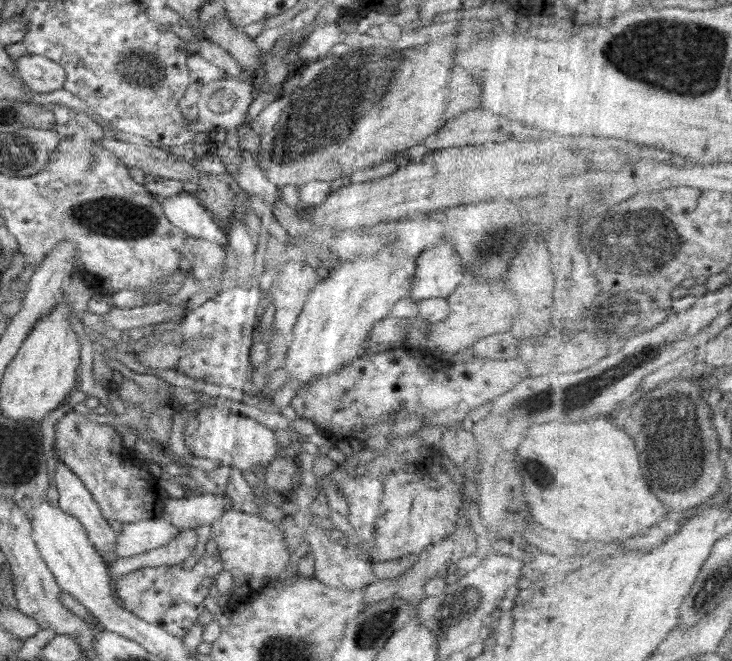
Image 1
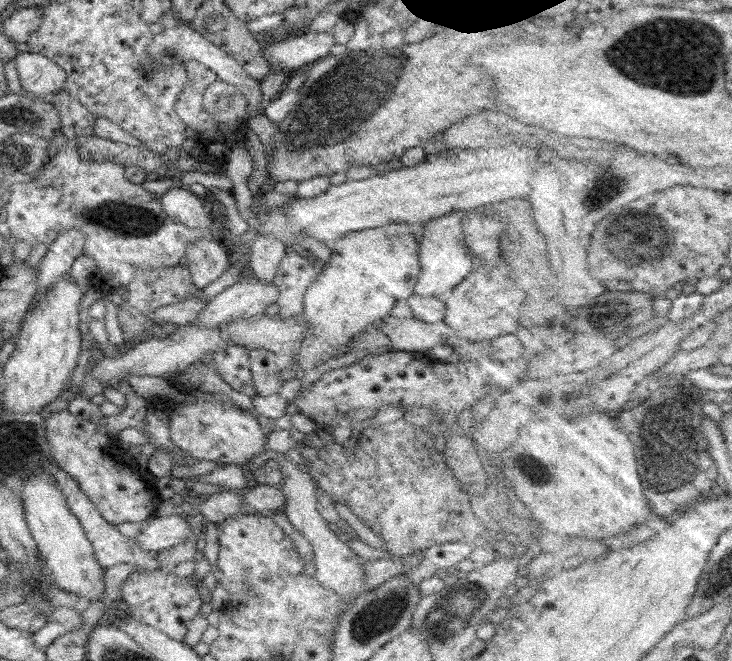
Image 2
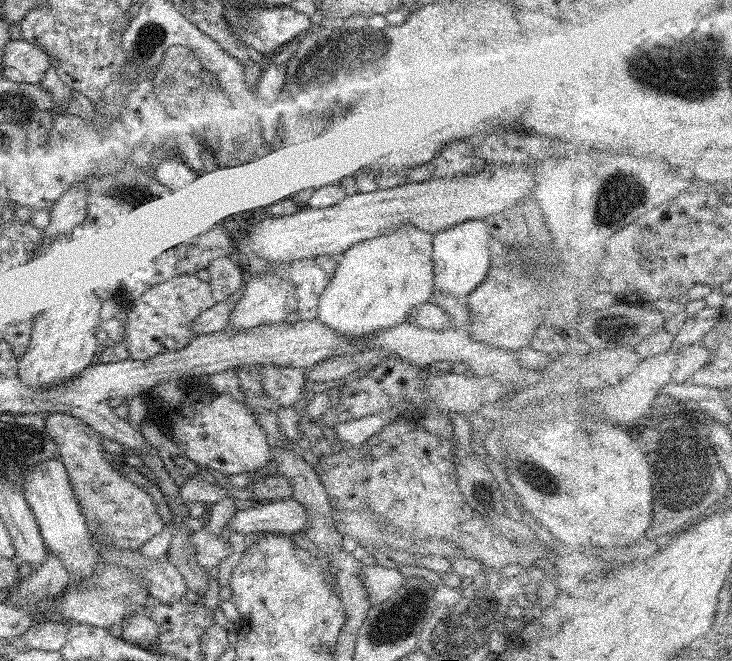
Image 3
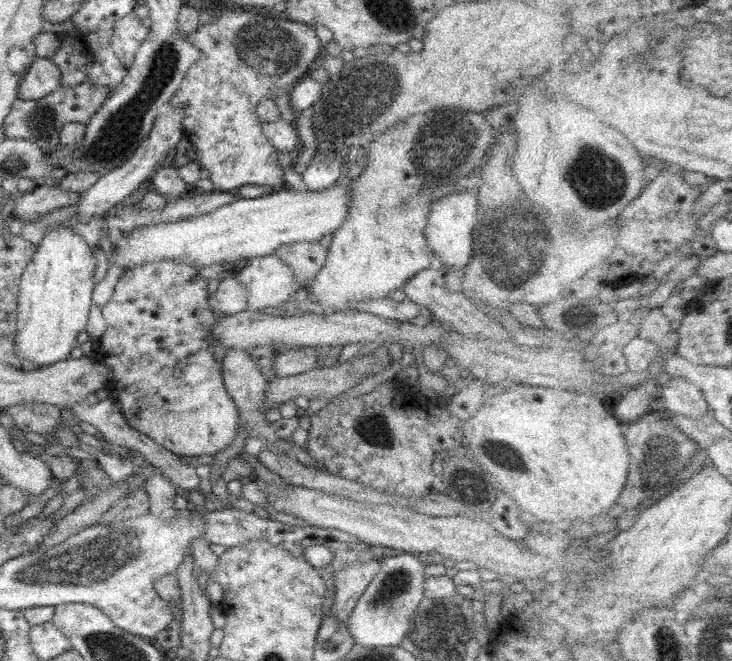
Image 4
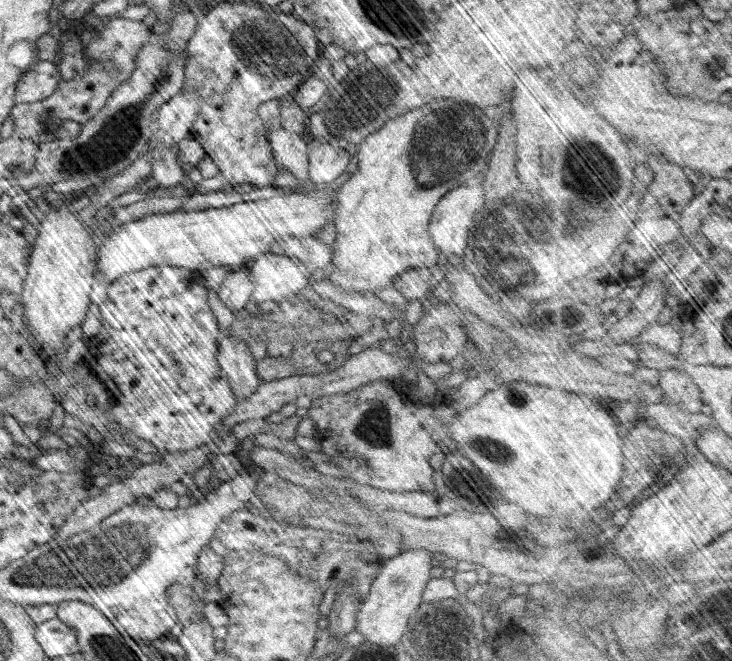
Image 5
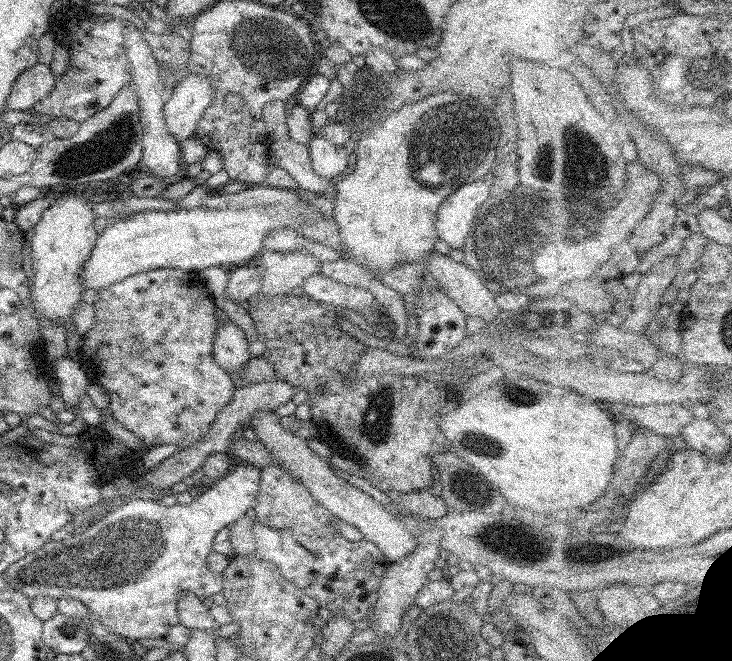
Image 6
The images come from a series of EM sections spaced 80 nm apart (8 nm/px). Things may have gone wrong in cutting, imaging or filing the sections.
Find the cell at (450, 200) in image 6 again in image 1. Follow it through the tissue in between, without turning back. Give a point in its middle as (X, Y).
(438, 272)

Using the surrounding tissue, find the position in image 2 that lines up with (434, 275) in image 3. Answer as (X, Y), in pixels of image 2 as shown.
(420, 265)

